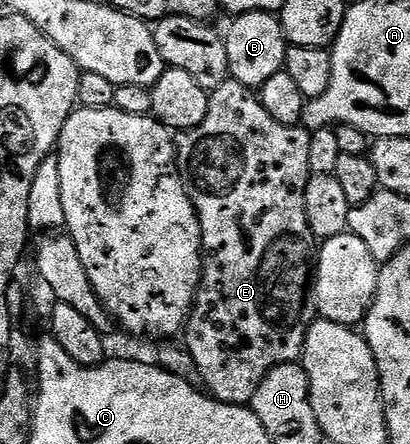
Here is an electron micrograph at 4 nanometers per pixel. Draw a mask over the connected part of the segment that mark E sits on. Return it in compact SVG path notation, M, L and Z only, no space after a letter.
M227 80L209 91L209 95L208 116L204 116L204 120L196 128L179 133L174 147L176 173L182 179L182 187L190 197L194 211L198 213L198 223L202 229L202 274L198 281L198 290L194 294L194 307L190 309L190 316L184 327L184 347L196 362L205 393L224 404L246 406L254 398L256 388L267 372L280 364L298 362L302 357L307 327L307 323L302 322L302 317L306 314L306 302L308 306L308 299L312 294L312 263L316 258L316 239L310 230L304 208L304 192L312 177L308 168L308 140L311 131L301 124L285 126L280 124L280 120L272 120L272 116L264 112L257 93L239 82Z

